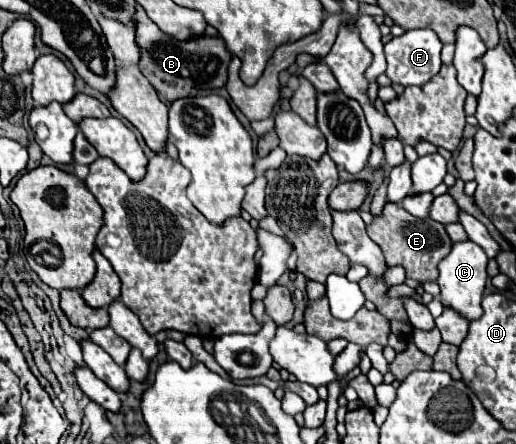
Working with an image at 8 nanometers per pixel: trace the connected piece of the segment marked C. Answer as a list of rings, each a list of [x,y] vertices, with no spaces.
[[[471,240],[453,244],[449,256],[439,262],[439,280],[437,282],[441,286],[441,294],[439,294],[441,304],[459,312],[459,316],[463,316],[469,322],[481,318],[481,312],[483,312],[481,298],[483,298],[483,290],[487,284],[485,268],[487,268],[487,256],[485,256],[483,248],[479,248]]]

